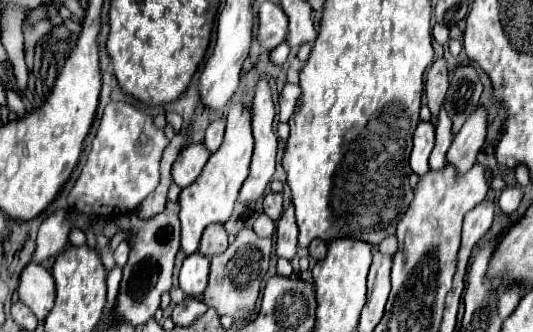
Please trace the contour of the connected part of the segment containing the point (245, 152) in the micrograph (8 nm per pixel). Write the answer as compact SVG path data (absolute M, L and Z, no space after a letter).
M233 101L229 111L227 111L225 121L227 121L227 131L225 131L223 145L209 157L207 165L203 167L201 177L193 185L185 187L181 191L181 197L179 197L179 205L181 205L181 213L179 213L179 217L181 217L181 249L185 251L185 255L191 255L191 253L197 251L201 233L209 223L225 223L231 217L239 189L249 175L249 161L251 161L251 155L253 155L251 109L247 105L243 105L241 101Z

